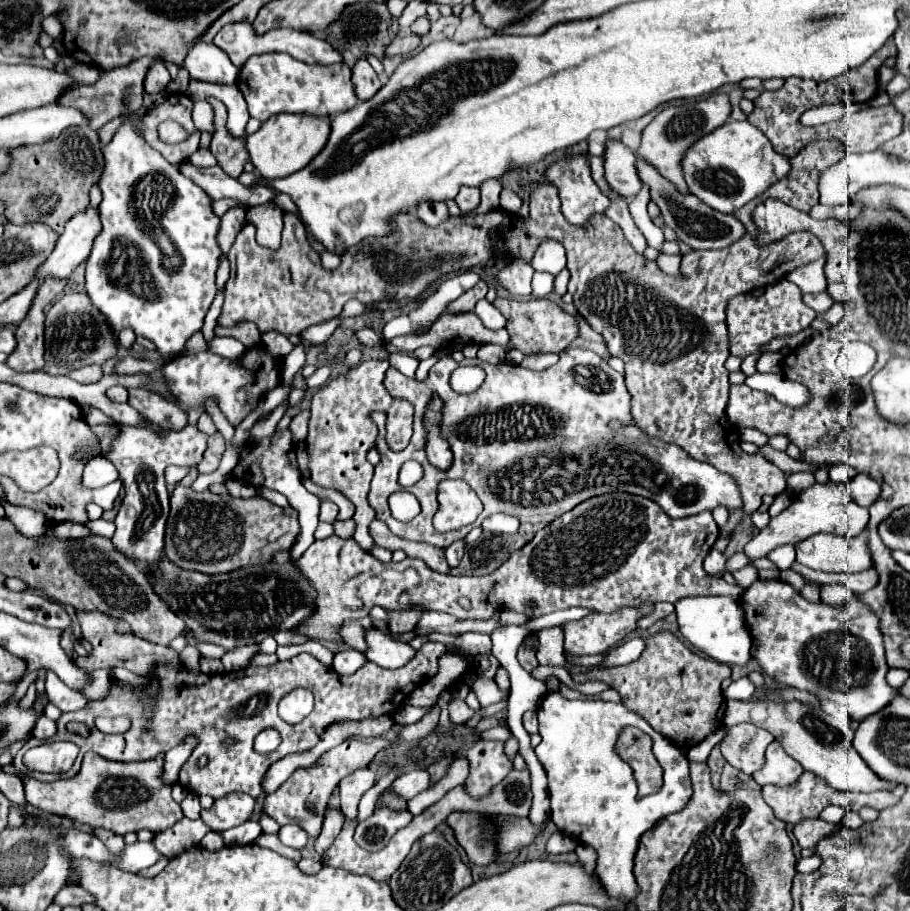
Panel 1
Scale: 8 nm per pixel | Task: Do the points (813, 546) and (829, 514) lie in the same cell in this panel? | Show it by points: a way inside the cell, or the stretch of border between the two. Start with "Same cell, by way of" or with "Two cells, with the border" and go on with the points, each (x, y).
Two cells, with the border (796, 544), (816, 535), (816, 533), (842, 536), (848, 539), (866, 533)

